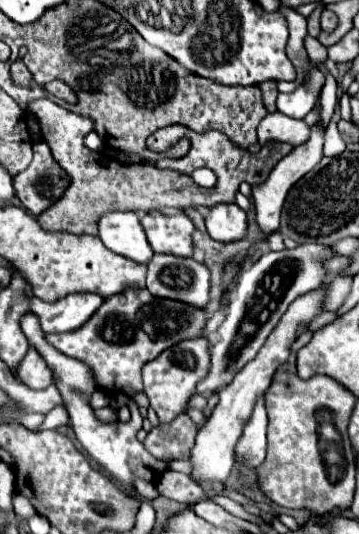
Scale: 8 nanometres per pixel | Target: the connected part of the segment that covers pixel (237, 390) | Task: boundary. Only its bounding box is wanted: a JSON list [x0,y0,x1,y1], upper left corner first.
[191,286,325,482]

